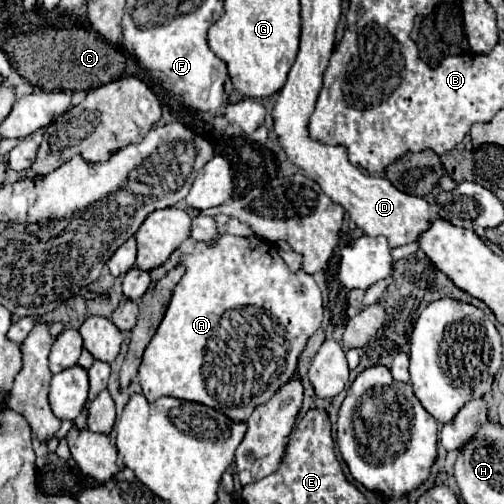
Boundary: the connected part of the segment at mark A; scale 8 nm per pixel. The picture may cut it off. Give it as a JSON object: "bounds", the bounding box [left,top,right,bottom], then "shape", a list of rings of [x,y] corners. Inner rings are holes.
{"bounds":[139,233,323,421],"shape":[[[223,233],[215,245],[199,241],[193,253],[181,257],[179,265],[185,267],[185,273],[173,289],[165,317],[147,345],[139,367],[143,395],[149,403],[155,403],[163,395],[197,401],[223,411],[235,421],[245,421],[257,405],[267,403],[295,373],[307,339],[319,329],[323,319],[321,291],[305,271],[291,273],[279,257],[277,247],[263,239],[243,239]],[[241,307],[245,307],[245,313],[225,313]]]}

